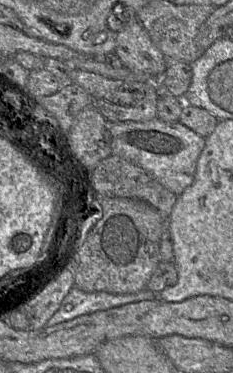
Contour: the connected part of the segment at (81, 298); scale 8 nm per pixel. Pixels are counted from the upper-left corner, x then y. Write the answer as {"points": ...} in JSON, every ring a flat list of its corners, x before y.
{"points":[[73,286,63,299,59,309,47,321,45,327,52,327,78,316,144,300,157,299,157,293,144,289,133,294,111,294,107,292,83,292]]}

